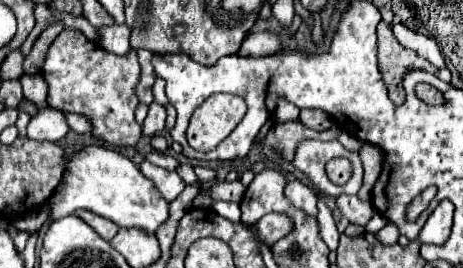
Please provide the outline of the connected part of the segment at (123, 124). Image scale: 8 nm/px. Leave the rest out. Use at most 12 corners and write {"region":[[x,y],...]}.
{"region":[[80,30],[48,48],[52,108],[92,136],[134,146],[136,50],[116,56]]}

